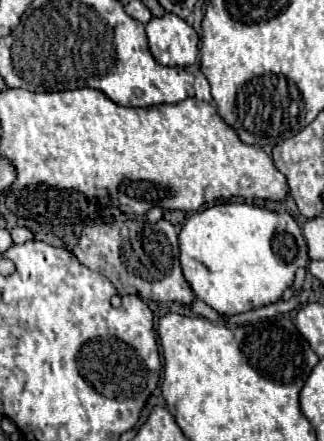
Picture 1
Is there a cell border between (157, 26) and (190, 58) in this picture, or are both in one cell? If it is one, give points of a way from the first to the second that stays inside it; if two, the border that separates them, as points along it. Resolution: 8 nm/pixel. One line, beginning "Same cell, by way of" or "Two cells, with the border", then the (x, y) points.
Same cell, by way of (165, 22), (181, 30)

